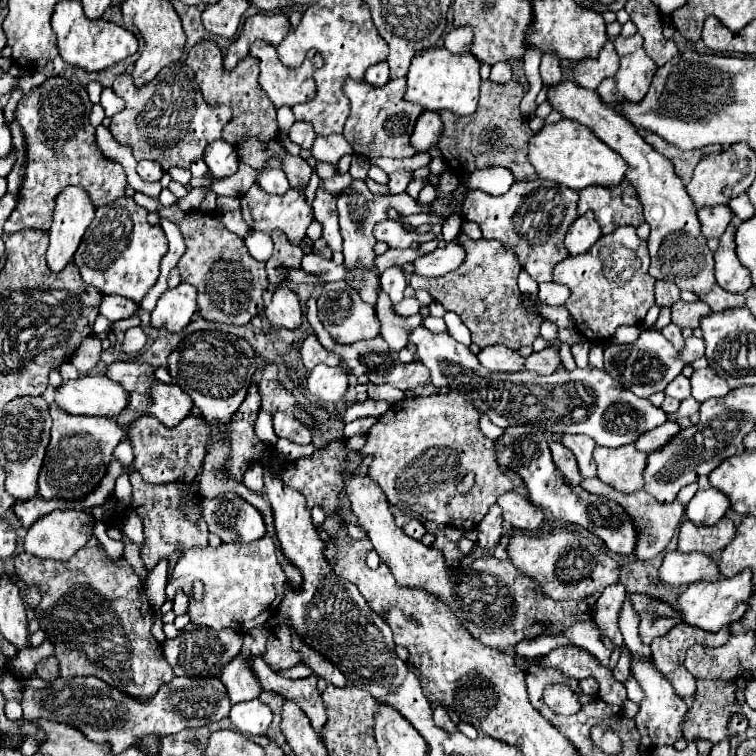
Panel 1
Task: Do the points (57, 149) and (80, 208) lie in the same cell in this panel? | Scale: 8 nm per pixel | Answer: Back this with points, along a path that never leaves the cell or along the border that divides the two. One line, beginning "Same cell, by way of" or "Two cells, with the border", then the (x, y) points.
Two cells, with the border (48, 232), (52, 223), (52, 214), (57, 195), (65, 187), (75, 186), (76, 188), (84, 189), (84, 192), (88, 193), (88, 200), (96, 208)

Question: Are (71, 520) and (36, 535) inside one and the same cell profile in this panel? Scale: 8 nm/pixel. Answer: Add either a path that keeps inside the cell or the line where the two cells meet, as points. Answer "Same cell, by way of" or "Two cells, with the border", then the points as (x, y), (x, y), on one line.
Same cell, by way of (54, 528)

